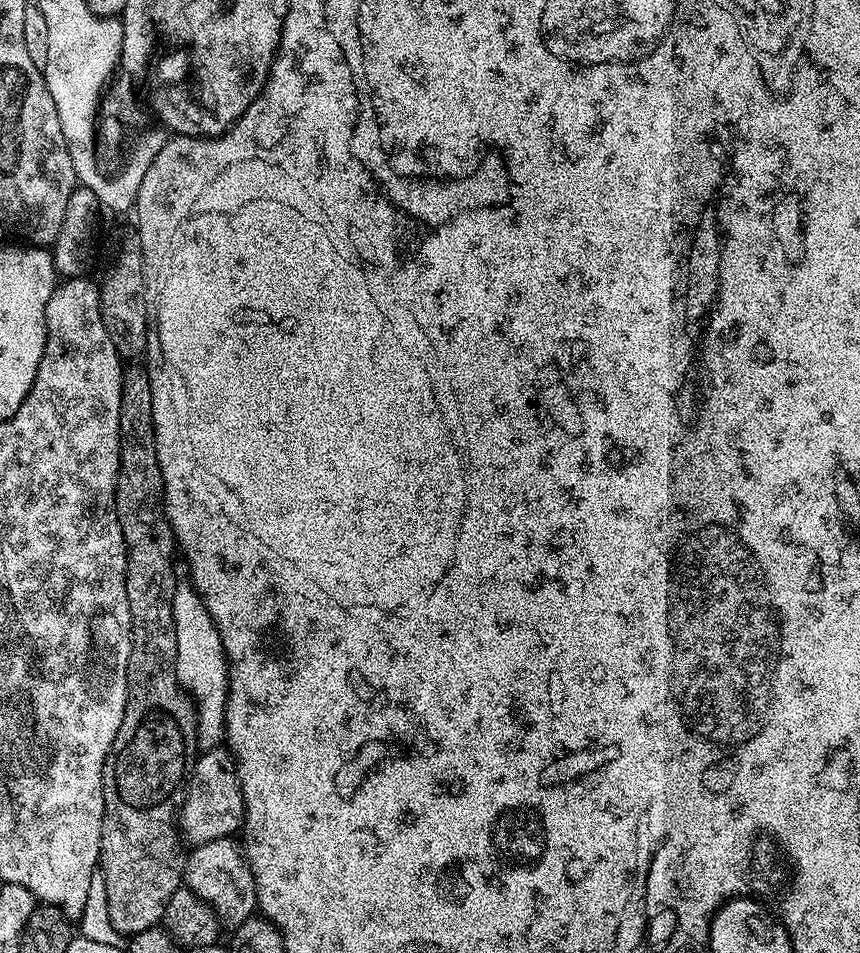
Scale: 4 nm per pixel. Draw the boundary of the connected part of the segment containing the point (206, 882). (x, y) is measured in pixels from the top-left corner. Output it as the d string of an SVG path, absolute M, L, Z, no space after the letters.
M225 838L195 845L187 853L182 884L216 912L225 929L236 929L257 911L257 882L241 845L235 839Z

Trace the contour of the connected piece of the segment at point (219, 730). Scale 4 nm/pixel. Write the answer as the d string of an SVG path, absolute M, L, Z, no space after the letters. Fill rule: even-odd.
M190 582L177 583L174 590L174 638L178 642L176 655L176 677L181 688L188 693L196 709L196 742L201 749L215 748L225 739L224 719L226 718L226 702L228 701L228 655L224 653L222 638L200 601L196 587Z

